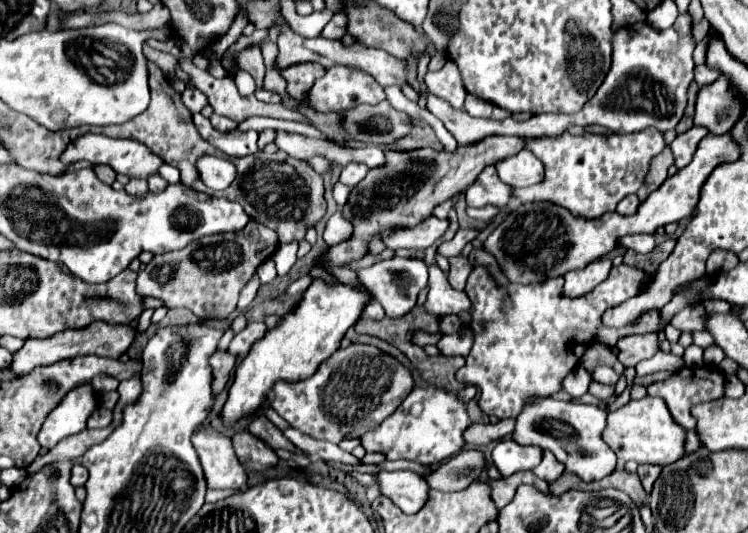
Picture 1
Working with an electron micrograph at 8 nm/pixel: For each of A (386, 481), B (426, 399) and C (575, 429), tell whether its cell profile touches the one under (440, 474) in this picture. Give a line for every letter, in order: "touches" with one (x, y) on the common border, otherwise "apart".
A: touches (427, 483)
B: touches (450, 456)
C: apart

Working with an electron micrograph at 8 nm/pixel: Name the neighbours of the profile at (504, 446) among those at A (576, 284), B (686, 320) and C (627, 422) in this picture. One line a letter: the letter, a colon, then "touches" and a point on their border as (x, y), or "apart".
A: apart
B: apart
C: apart

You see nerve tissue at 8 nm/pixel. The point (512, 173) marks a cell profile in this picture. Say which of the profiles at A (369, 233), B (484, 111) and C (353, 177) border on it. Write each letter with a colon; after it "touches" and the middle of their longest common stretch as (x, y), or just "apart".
A: touches (508, 156)
B: apart
C: apart

